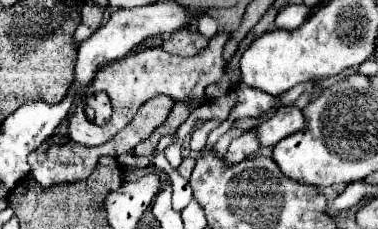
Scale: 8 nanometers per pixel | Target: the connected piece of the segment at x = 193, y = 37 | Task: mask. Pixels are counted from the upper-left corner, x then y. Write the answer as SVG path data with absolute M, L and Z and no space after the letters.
M192 29L186 31L178 31L176 35L170 35L164 43L162 49L180 57L192 57L198 55L198 51L202 51L208 45L208 39Z

